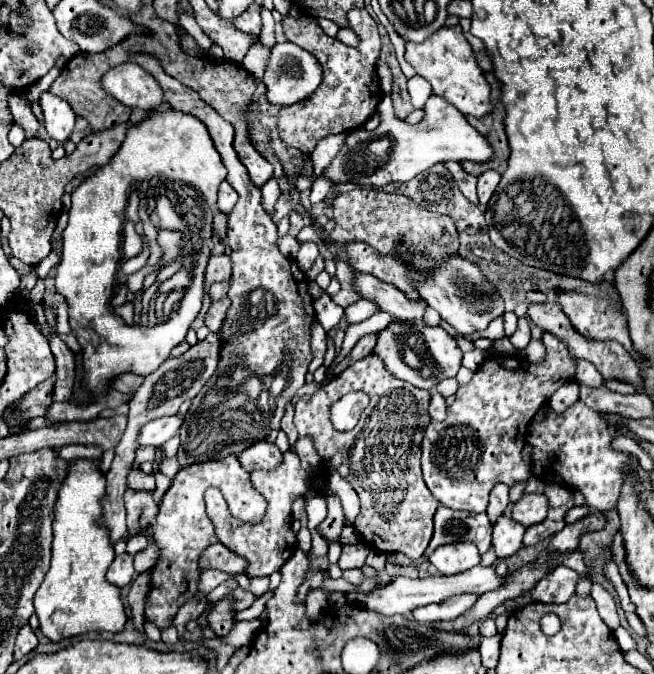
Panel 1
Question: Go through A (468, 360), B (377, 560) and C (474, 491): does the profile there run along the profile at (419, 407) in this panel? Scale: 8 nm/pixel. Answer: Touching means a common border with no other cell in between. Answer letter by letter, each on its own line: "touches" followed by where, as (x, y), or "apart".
A: apart
B: touches (379, 551)
C: touches (421, 468)

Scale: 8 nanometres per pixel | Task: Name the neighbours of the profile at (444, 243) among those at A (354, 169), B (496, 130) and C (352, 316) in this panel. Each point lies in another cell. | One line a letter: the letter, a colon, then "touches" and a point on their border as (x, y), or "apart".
A: touches (370, 186)
B: apart
C: touches (353, 302)

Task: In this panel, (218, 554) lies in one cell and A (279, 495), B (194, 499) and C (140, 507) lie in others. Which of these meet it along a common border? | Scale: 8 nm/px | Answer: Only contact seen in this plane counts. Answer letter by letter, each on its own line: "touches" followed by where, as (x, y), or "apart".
A: touches (236, 554)
B: touches (203, 552)
C: apart

